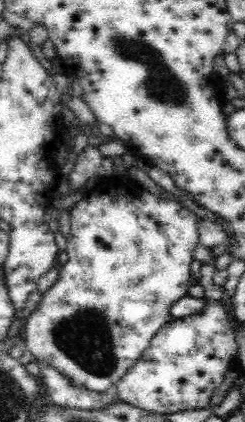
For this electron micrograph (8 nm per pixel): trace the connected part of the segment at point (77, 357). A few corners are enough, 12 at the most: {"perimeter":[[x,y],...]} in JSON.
{"perimeter":[[72,205],[24,348],[109,392],[186,296],[196,219]]}

